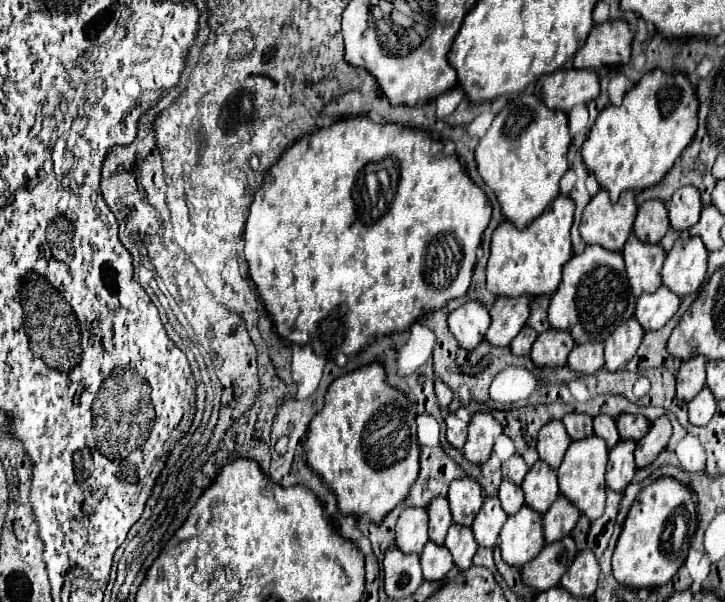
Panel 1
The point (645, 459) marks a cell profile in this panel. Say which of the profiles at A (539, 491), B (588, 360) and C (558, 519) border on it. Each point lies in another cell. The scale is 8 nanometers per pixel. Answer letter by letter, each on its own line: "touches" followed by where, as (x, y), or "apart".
A: apart
B: apart
C: apart

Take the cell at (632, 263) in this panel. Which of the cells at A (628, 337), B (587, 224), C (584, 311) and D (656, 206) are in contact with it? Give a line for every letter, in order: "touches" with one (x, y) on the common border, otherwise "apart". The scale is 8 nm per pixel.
A: apart
B: touches (624, 243)
C: touches (627, 276)
D: touches (644, 242)

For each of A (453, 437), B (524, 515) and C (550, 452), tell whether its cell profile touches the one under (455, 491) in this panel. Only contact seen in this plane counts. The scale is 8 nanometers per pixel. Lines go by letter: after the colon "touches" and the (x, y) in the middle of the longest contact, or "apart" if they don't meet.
A: apart
B: apart
C: apart

